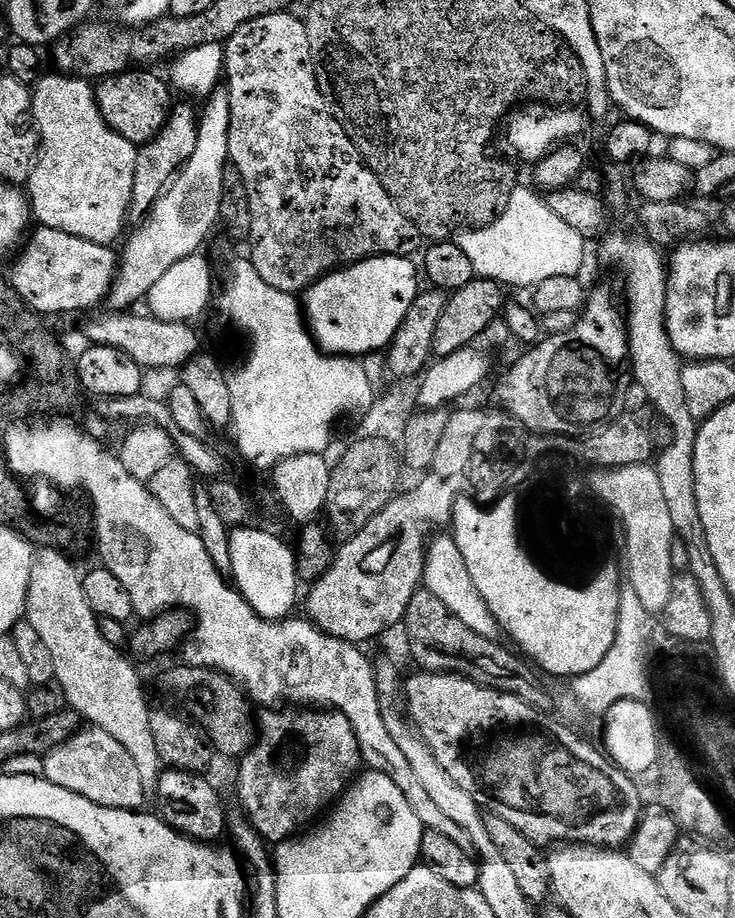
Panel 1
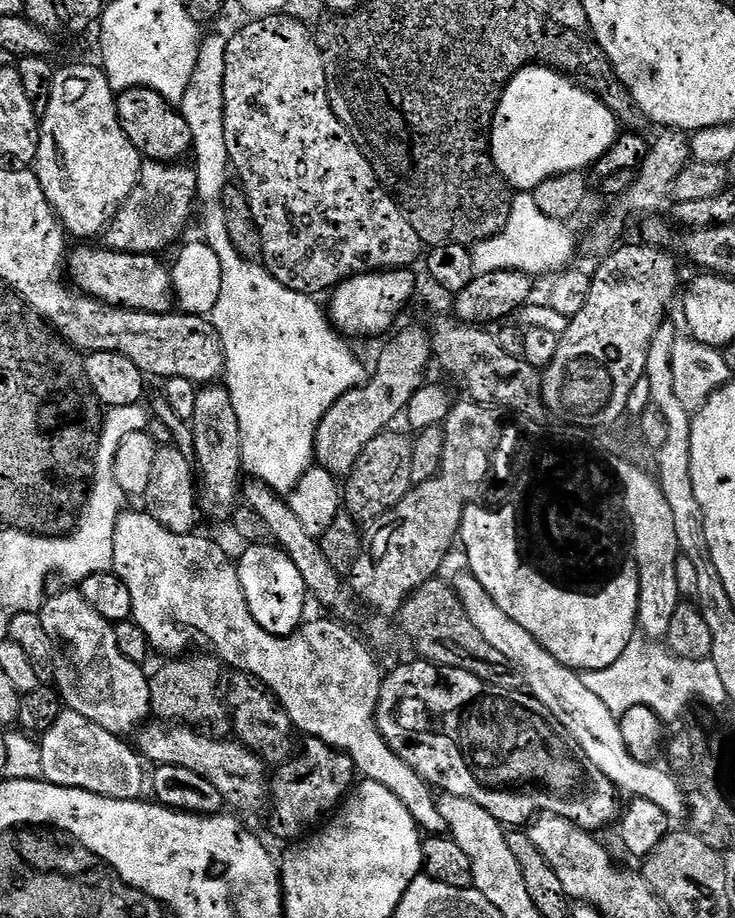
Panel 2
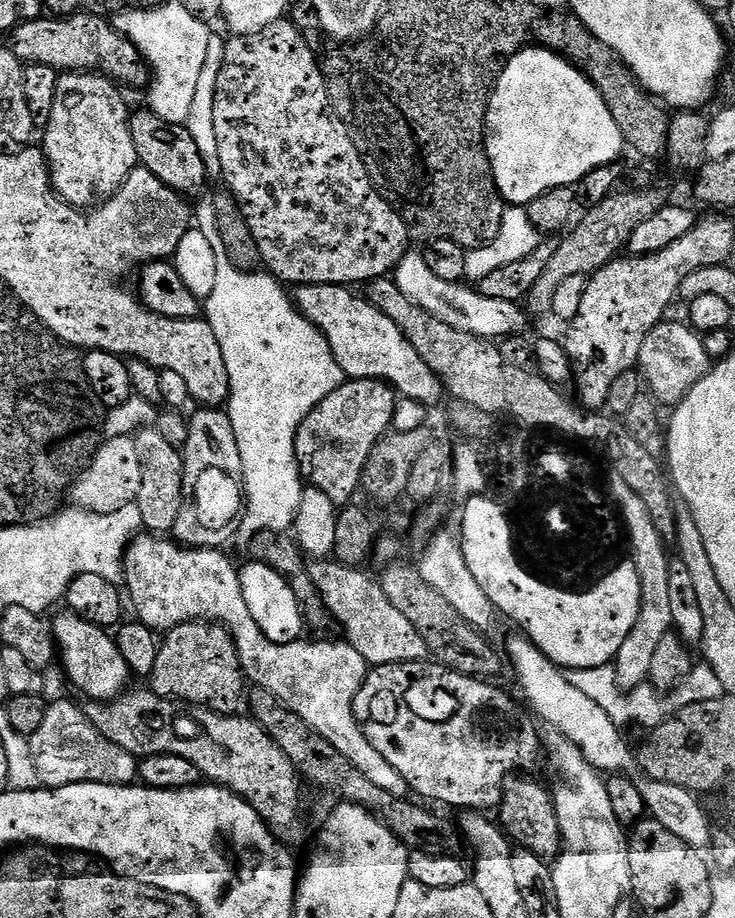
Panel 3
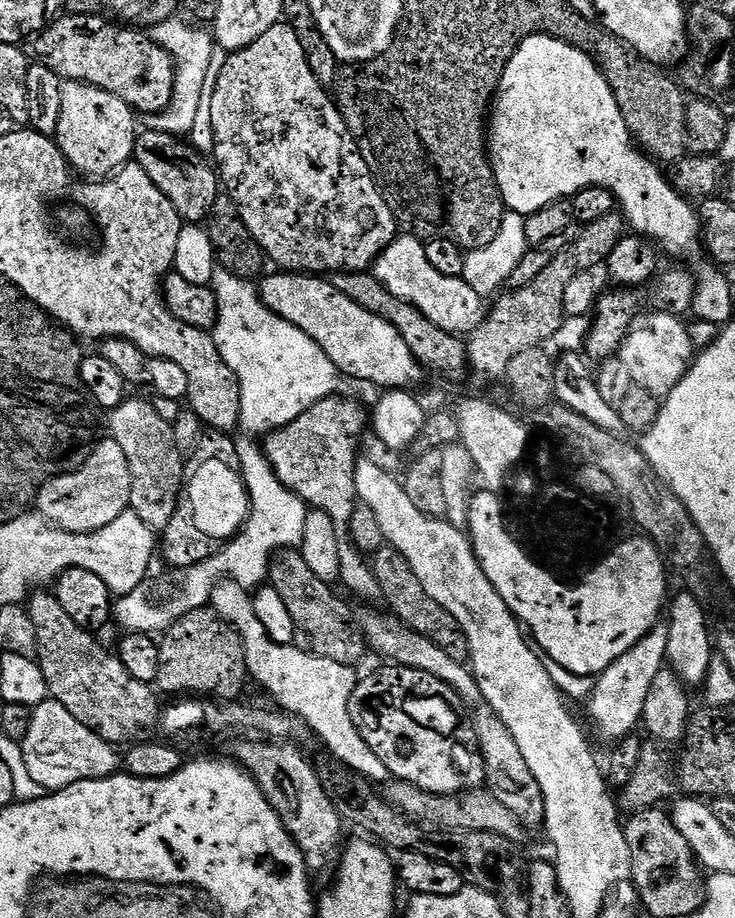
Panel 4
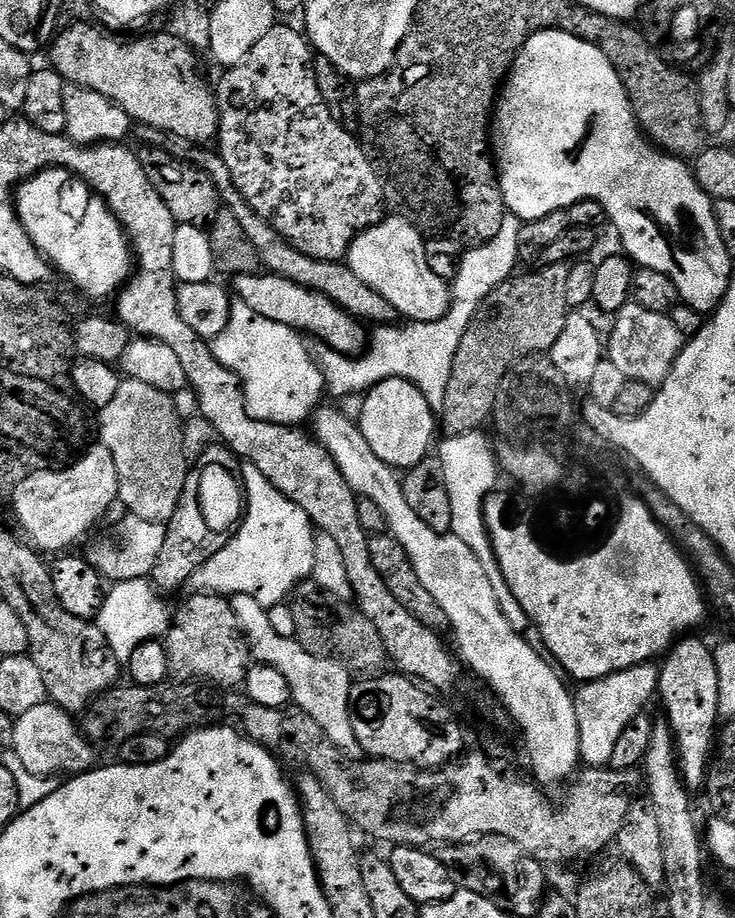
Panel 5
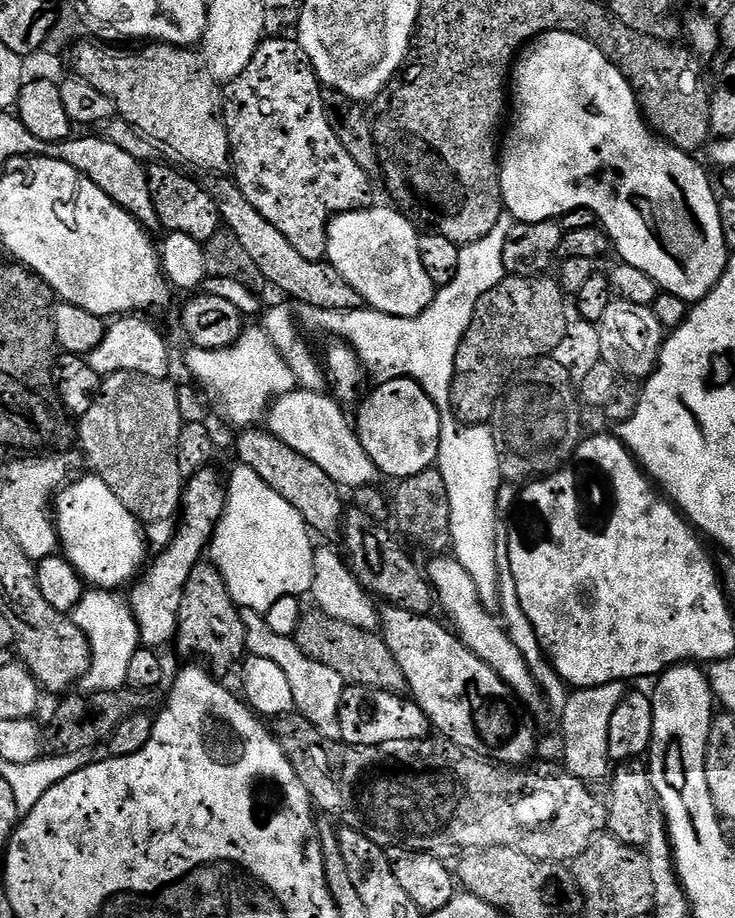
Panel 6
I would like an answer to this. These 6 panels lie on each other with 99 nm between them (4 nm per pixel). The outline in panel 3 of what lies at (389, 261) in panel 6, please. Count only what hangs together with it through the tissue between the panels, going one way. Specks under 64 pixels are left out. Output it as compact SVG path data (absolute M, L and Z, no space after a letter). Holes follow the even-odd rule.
M416 250L409 251L408 255L402 258L402 262L397 266L394 279L398 290L410 298L418 306L448 326L454 326L456 330L466 330L466 334L482 336L486 340L495 341L496 336L507 338L525 331L529 317L525 309L515 300L503 300L502 298L486 298L475 287L467 283L446 282L443 278L438 278L430 266L426 266L426 258Z

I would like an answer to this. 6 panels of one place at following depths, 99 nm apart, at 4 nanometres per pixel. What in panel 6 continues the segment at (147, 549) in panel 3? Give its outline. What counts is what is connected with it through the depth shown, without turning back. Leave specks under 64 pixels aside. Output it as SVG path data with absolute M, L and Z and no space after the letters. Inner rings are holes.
M244 610L241 611L240 617L246 629L247 651L258 658L276 662L290 682L295 711L305 716L323 736L339 741L340 707L346 685L338 670L330 670L330 666L322 666L322 662L314 662L314 658L302 654L293 637L274 634L274 630L270 630L267 619L261 613Z

